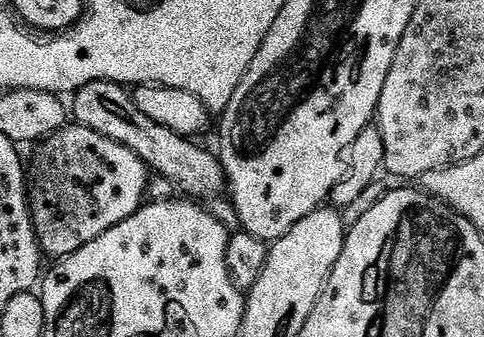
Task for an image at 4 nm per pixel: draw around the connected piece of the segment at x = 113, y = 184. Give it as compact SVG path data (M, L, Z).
M69 123L36 149L33 166L27 169L27 192L37 242L46 258L70 257L146 204L151 171L123 143L115 143L91 127Z

